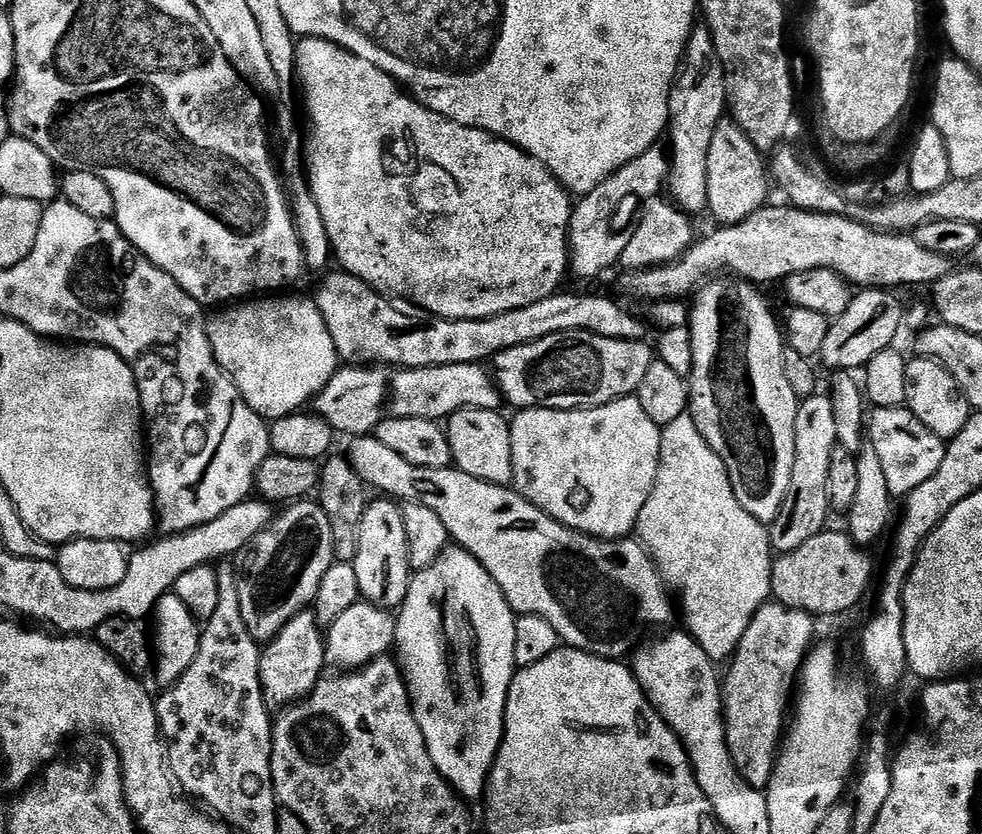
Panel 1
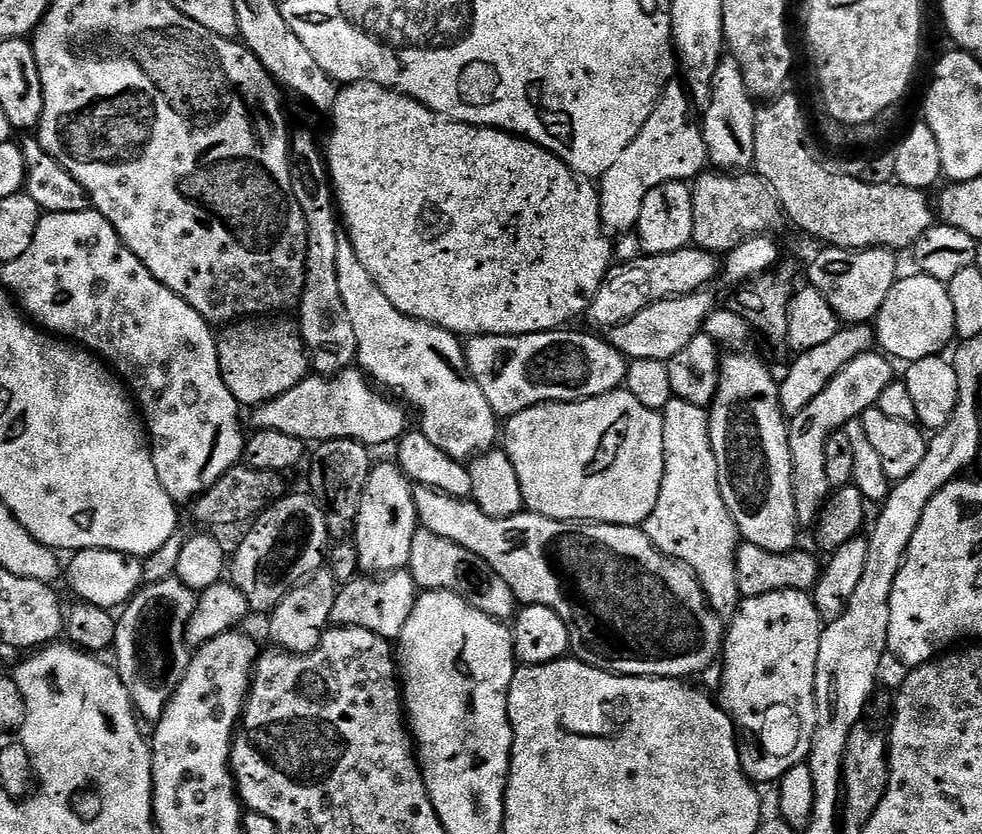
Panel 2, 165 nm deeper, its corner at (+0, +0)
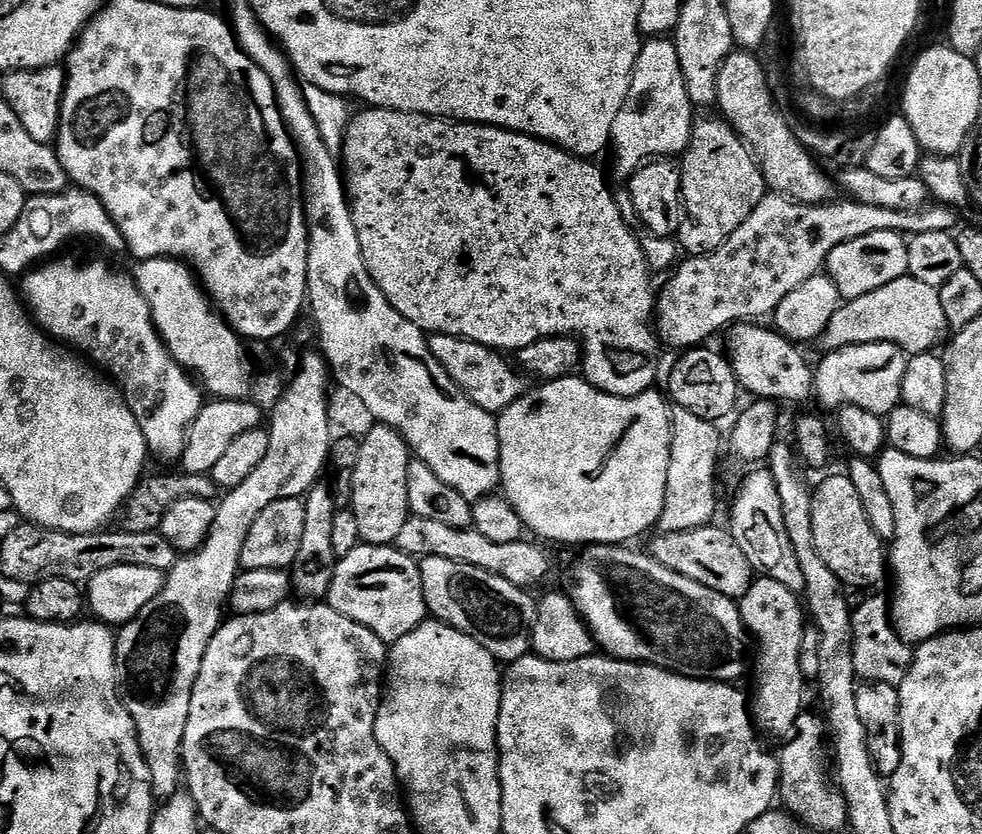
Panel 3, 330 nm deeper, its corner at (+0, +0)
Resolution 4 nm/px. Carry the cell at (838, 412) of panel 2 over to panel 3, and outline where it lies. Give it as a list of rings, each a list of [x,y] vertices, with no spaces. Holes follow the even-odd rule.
[[[895,344],[848,345],[829,351],[820,365],[816,364],[815,399],[828,408],[839,410],[844,405],[858,406],[870,414],[884,418],[901,403],[902,378],[908,365],[905,352]]]

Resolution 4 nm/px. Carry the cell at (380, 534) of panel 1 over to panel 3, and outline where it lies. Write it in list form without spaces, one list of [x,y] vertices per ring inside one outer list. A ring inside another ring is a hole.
[[[377,423],[360,440],[358,466],[354,466],[350,511],[358,518],[358,534],[365,544],[395,545],[410,515],[408,506],[408,443],[392,428]]]

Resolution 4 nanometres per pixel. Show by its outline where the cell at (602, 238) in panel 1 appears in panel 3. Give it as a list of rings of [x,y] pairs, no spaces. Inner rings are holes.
[[[652,38],[641,47],[636,60],[630,64],[630,83],[628,97],[612,123],[612,168],[623,178],[631,178],[639,168],[657,158],[676,158],[688,149],[694,123],[694,105],[688,100],[688,91],[684,85],[684,75],[678,62],[675,43],[668,38]]]

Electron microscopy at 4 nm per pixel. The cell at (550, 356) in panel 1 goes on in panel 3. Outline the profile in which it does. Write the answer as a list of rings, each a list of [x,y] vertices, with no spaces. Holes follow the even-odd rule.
[[[433,333],[429,337],[428,345],[430,346],[431,353],[438,359],[439,364],[443,366],[448,376],[451,377],[457,386],[482,410],[499,414],[503,412],[505,408],[510,407],[519,396],[523,396],[526,391],[526,385],[524,385],[525,377],[521,375],[509,361],[508,365],[507,362],[503,360],[505,357],[501,355],[499,351],[482,346],[478,342],[470,342],[469,340],[458,339],[456,336],[438,335],[436,333]]]

